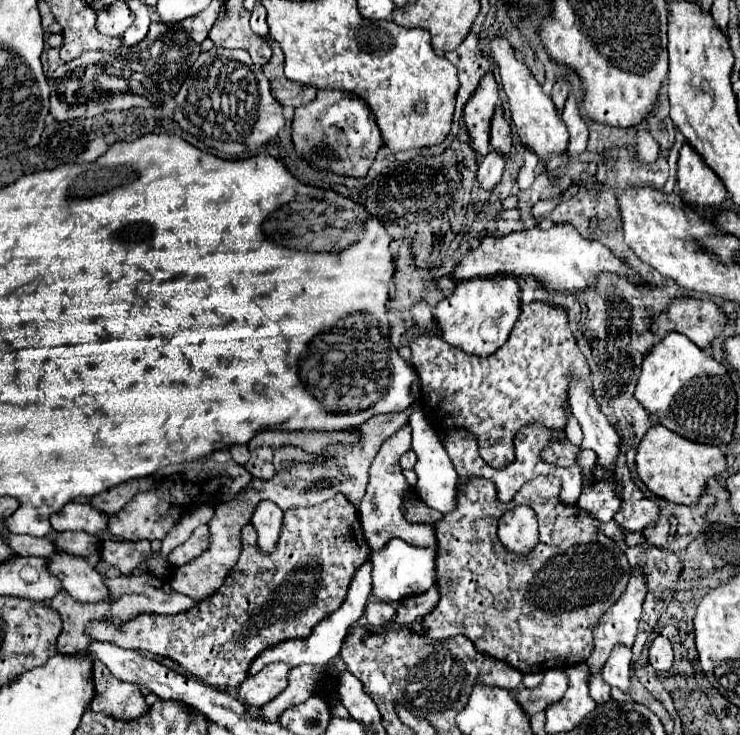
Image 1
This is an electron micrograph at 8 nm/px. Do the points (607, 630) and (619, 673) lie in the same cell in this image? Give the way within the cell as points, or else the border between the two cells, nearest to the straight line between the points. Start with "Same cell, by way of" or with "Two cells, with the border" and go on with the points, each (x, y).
Two cells, with the border (601, 674), (603, 666), (606, 664), (606, 661), (609, 660), (610, 653), (613, 652), (614, 647), (616, 645), (624, 644), (628, 647), (631, 647)

